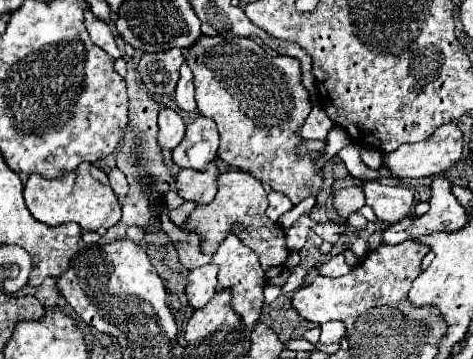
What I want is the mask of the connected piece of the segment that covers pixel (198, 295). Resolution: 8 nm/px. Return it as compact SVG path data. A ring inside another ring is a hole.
M208 263L204 267L198 267L194 271L188 273L188 281L186 281L186 297L190 307L200 309L204 307L216 293L216 273L218 267Z

